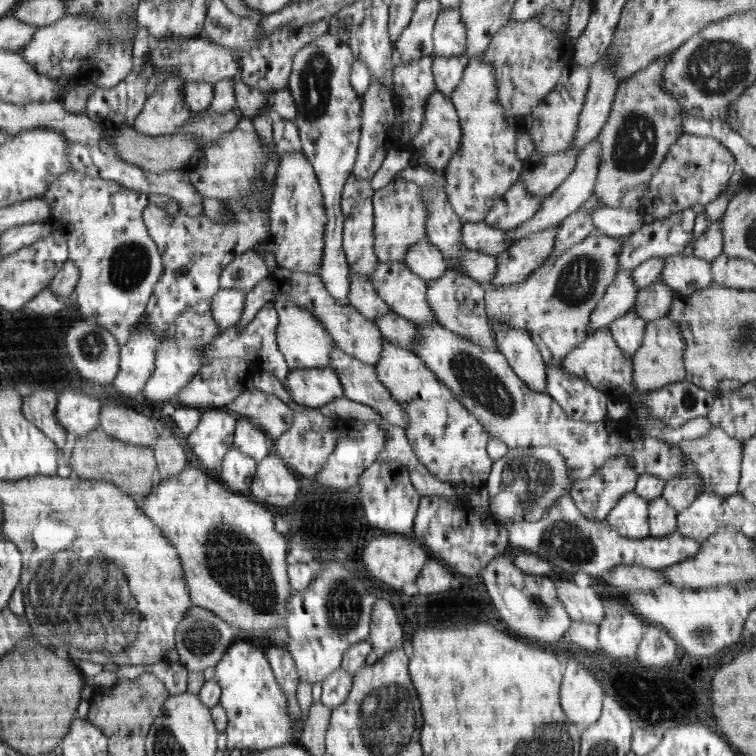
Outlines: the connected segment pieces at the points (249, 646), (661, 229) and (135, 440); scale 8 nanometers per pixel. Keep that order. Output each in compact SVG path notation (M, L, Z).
M234 642L216 664L215 680L221 687L219 704L228 715L227 748L253 749L254 752L292 744L297 736L296 721L289 716L288 696L272 676L269 660L252 642Z
M687 208L683 211L672 213L669 217L647 222L644 228L634 232L622 245L621 266L618 266L618 272L633 270L648 258L656 258L656 256L667 257L682 253L686 245L691 244L693 241L696 215L696 209Z
M104 404L100 411L102 432L108 436L138 446L153 446L160 437L151 418L138 414L136 410L128 410L122 404Z

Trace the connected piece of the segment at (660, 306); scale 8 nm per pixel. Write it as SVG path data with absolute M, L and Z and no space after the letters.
M662 280L649 284L640 290L632 310L647 322L661 319L669 314L669 309L672 307L676 294L672 291L673 289Z

